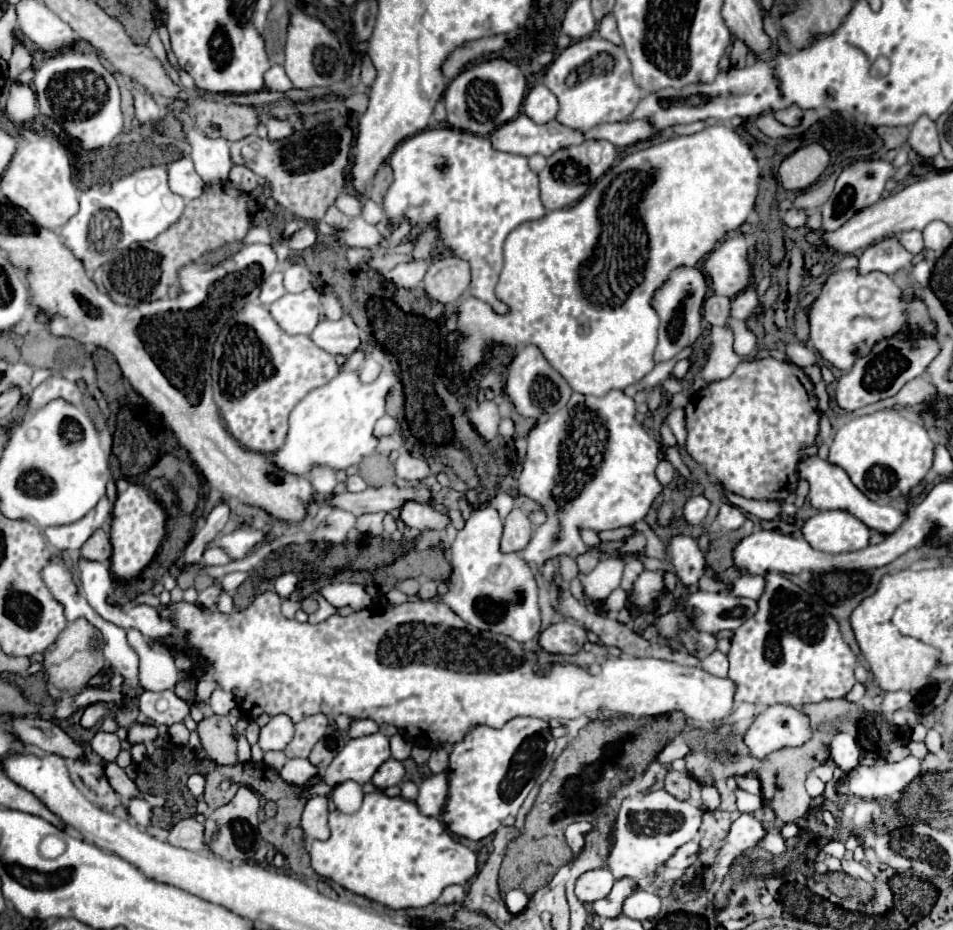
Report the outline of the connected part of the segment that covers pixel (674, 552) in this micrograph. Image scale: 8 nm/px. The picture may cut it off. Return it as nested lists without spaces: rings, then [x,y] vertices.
[[[673,535],[671,539],[671,563],[673,573],[681,579],[685,587],[693,587],[707,571],[705,555],[697,541],[687,535]]]

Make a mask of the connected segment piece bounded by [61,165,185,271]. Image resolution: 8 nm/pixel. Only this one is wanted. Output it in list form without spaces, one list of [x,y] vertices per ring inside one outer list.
[[[145,167],[121,177],[109,185],[95,185],[79,195],[79,211],[63,225],[61,241],[85,265],[95,271],[109,261],[117,249],[127,249],[131,243],[151,241],[167,231],[185,209],[185,199],[177,197],[167,185],[167,169]]]

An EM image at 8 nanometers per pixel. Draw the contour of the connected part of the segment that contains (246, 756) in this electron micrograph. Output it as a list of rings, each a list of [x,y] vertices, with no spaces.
[[[235,734],[237,739],[238,762],[244,764],[251,761],[251,745],[243,734]]]

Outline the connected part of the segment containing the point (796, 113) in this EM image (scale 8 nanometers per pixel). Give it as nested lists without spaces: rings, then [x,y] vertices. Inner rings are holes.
[[[791,105],[787,109],[779,109],[779,111],[773,111],[773,117],[783,123],[783,125],[789,125],[789,127],[797,127],[803,119],[803,111],[797,107],[797,105]]]

